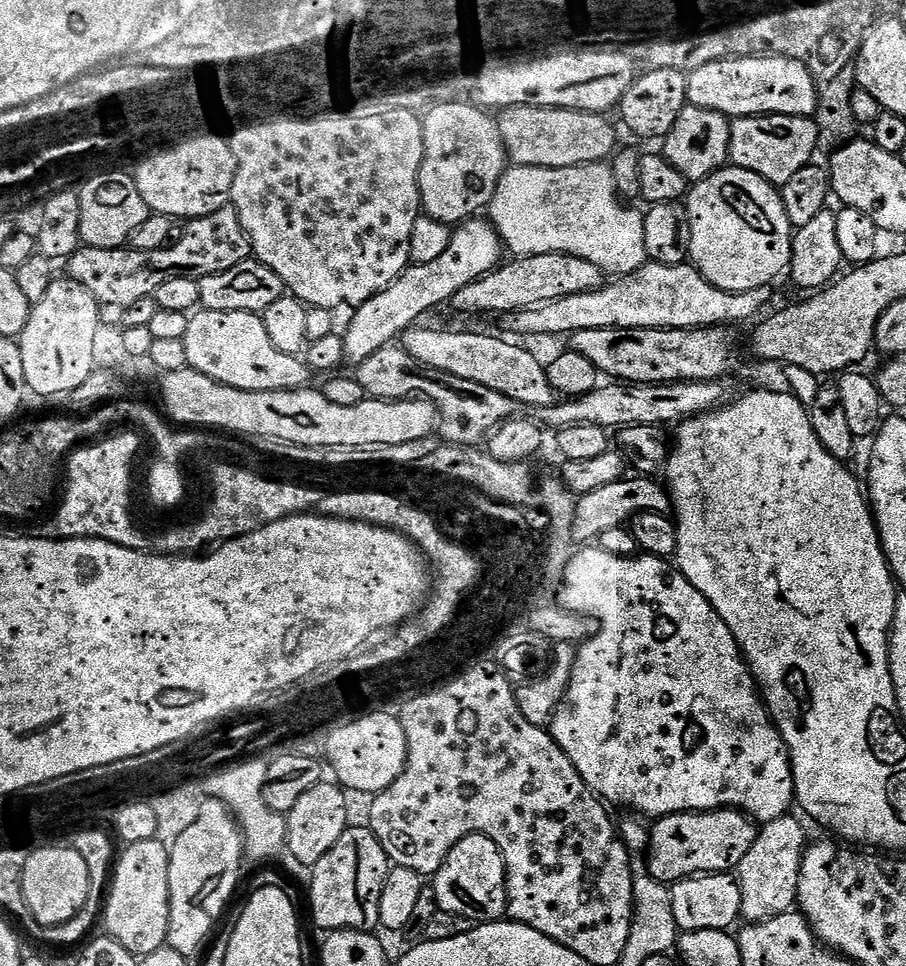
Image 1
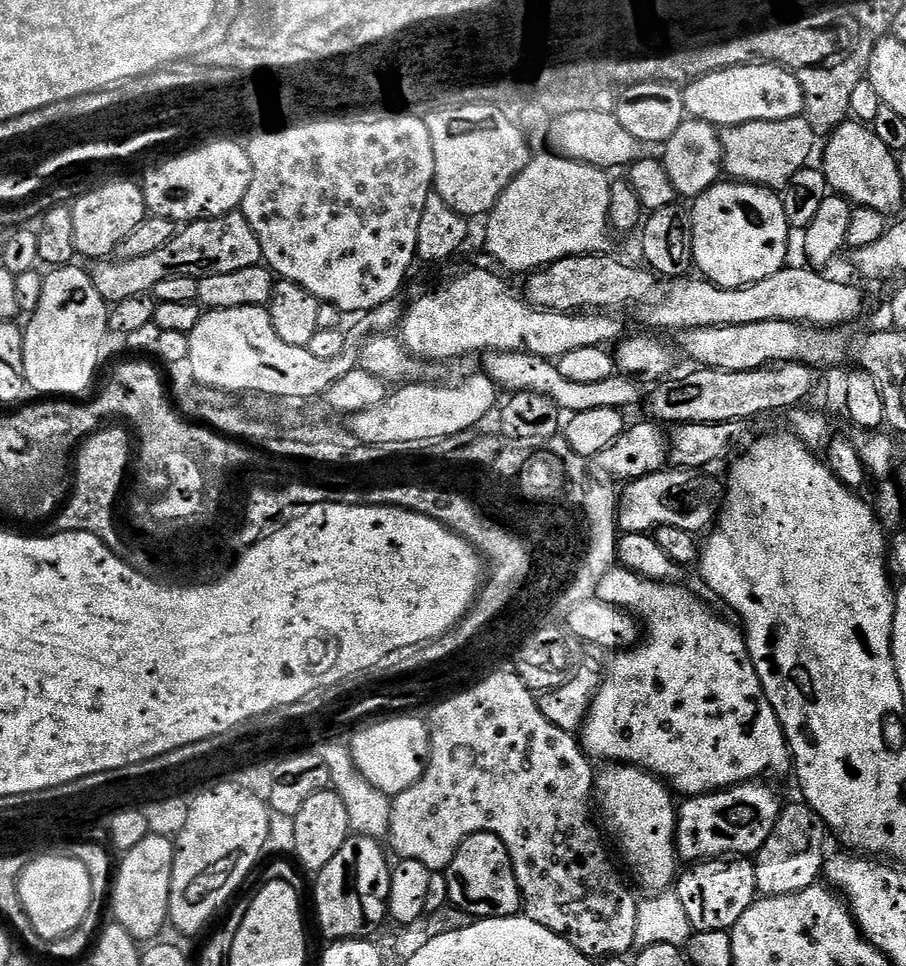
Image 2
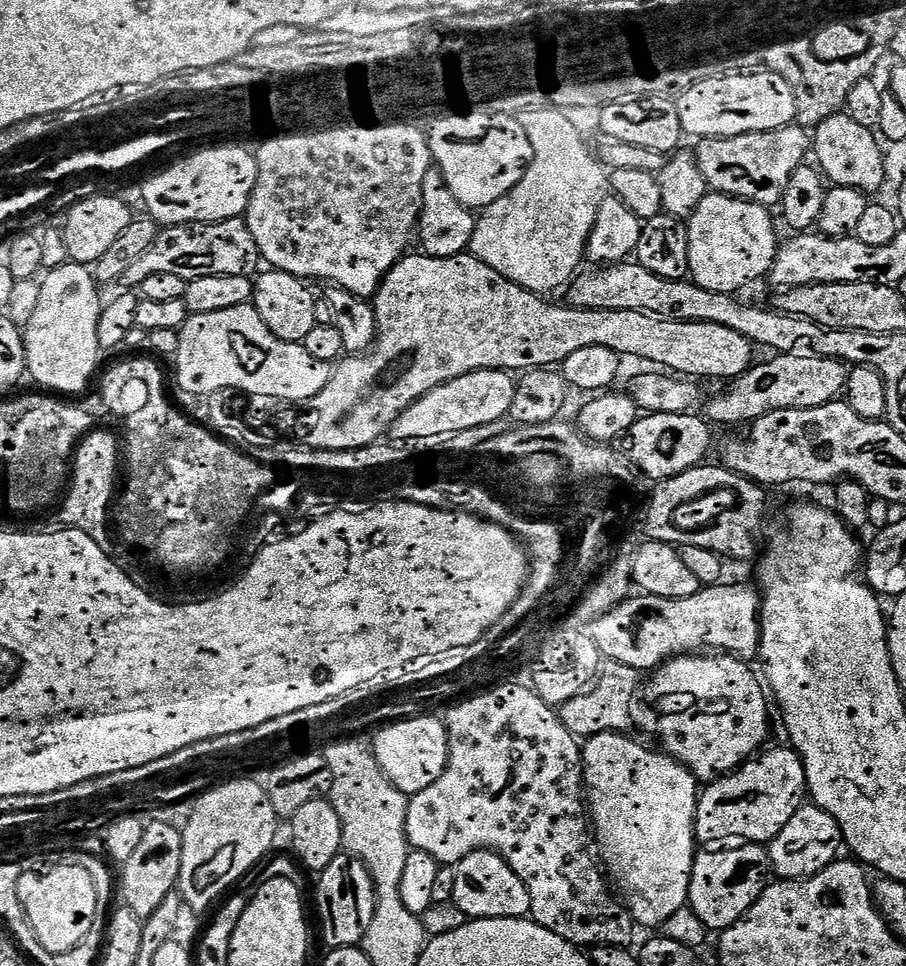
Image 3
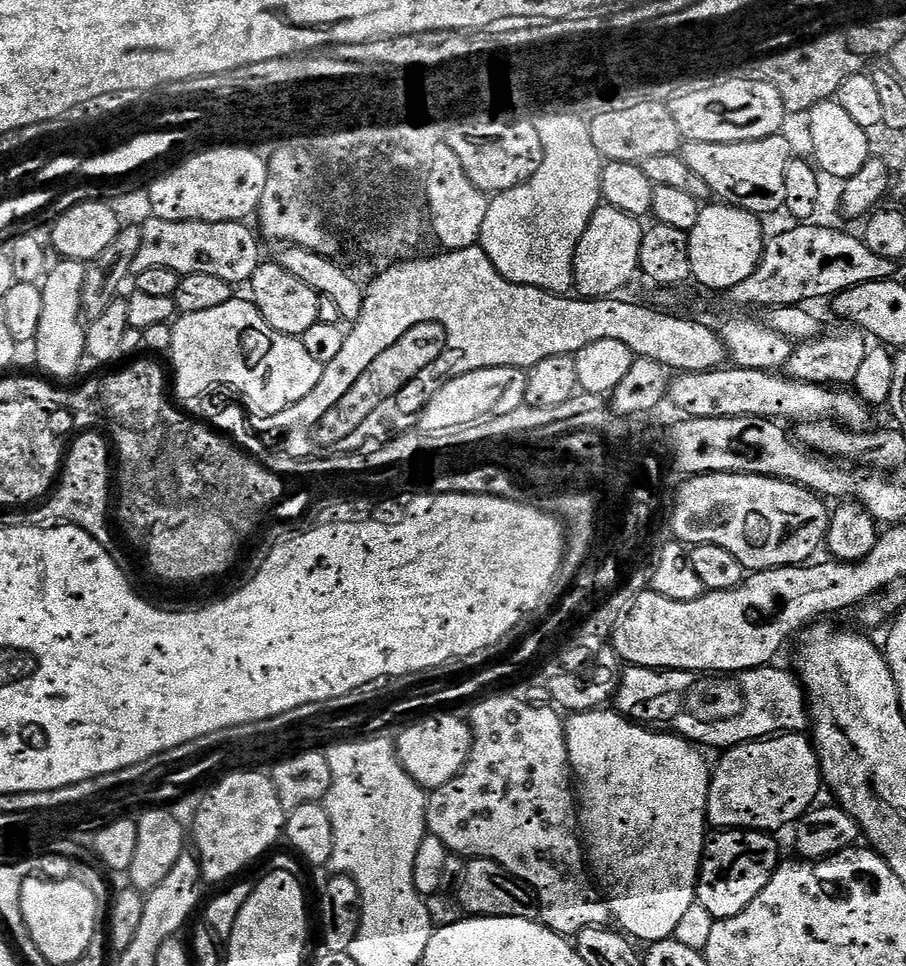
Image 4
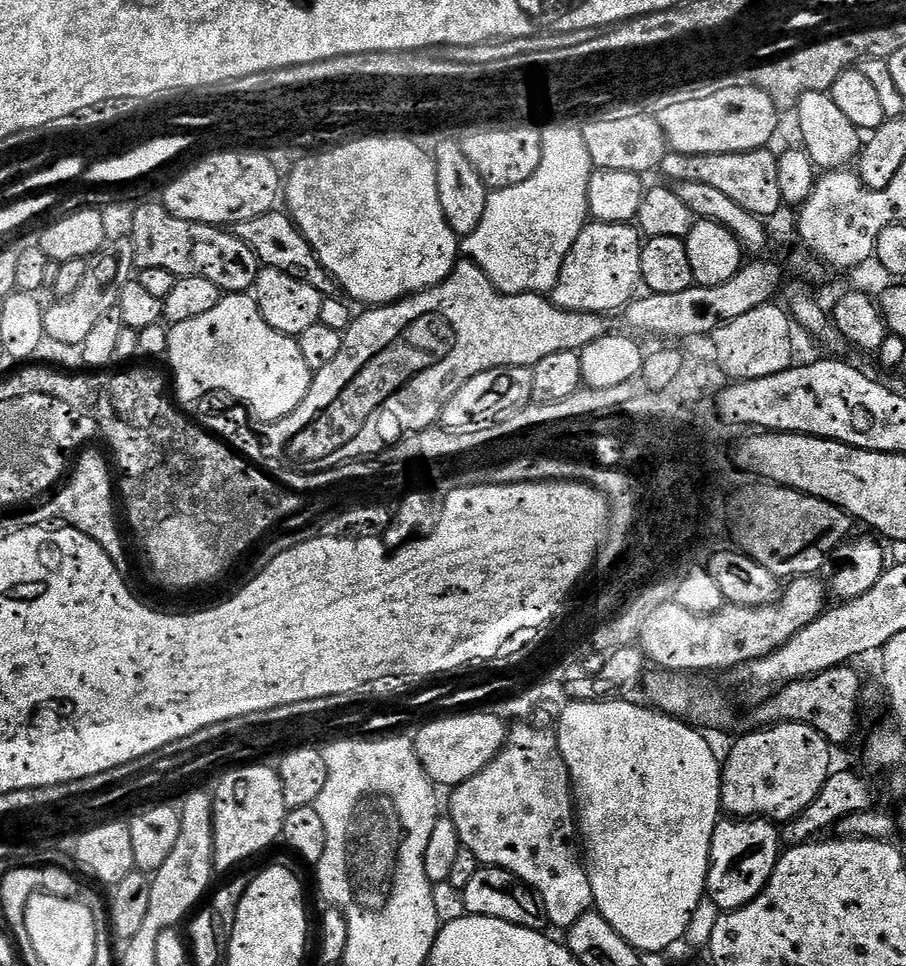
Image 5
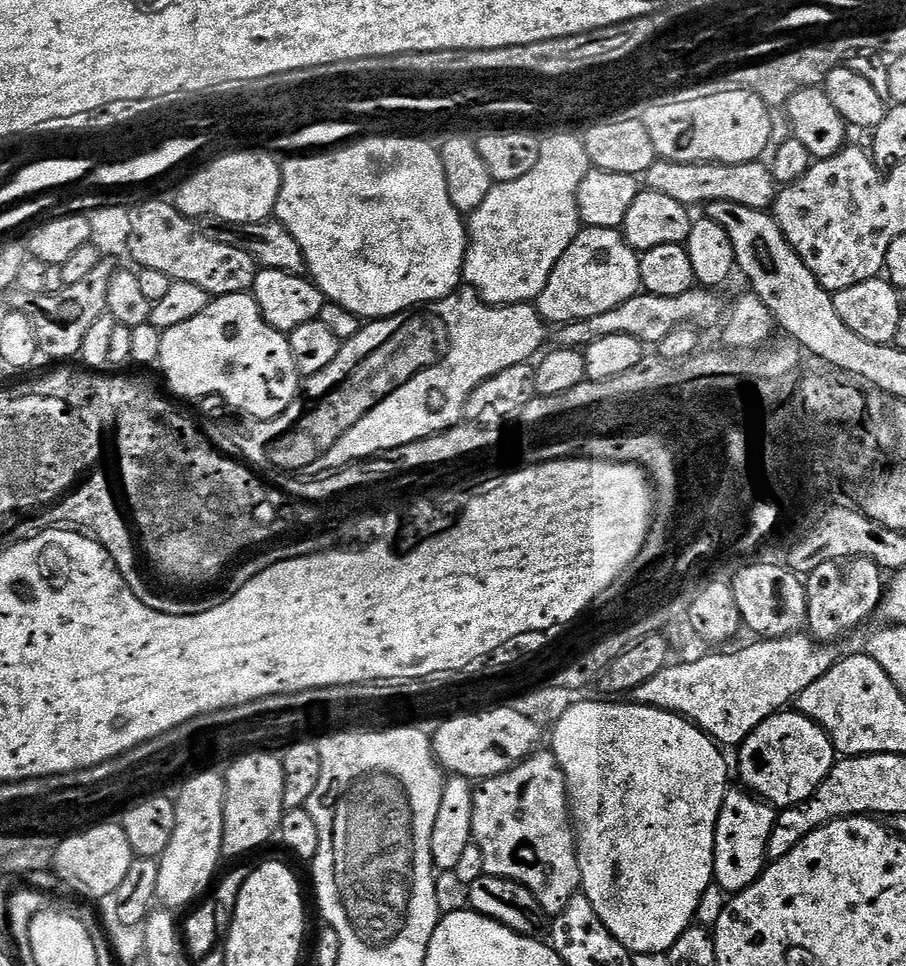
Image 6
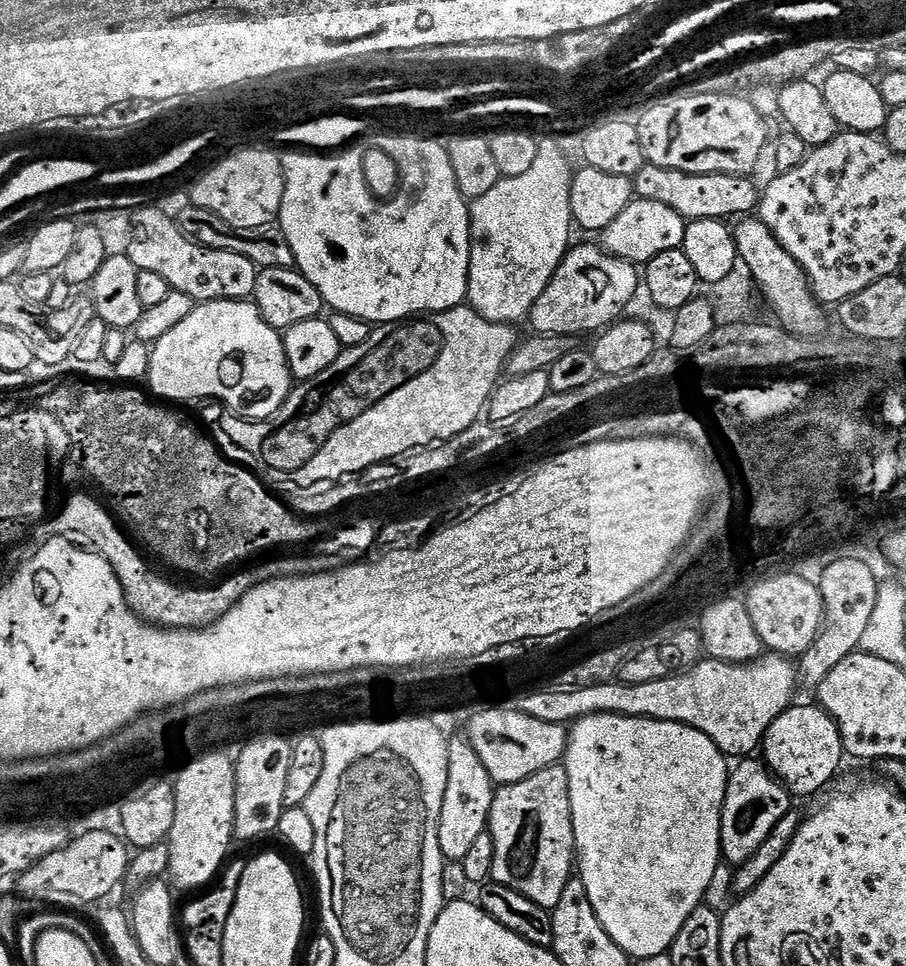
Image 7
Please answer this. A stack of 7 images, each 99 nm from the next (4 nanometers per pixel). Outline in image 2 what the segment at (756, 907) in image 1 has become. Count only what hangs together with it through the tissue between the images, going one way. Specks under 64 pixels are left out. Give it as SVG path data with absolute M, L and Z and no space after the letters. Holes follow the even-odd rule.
M803 802L792 804L781 811L778 822L766 838L766 842L755 853L756 891L761 897L786 896L811 888L821 879L826 855L824 847L830 841L830 830L818 818L810 805Z

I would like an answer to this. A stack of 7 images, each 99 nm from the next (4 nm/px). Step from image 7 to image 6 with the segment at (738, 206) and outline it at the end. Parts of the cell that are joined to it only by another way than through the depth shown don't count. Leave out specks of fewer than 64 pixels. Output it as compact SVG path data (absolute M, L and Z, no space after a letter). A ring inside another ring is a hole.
M657 158L646 173L646 184L651 191L666 194L674 198L674 202L689 206L738 202L738 206L750 206L759 212L771 209L778 195L778 185L772 177L771 167L760 160L741 164L683 164Z

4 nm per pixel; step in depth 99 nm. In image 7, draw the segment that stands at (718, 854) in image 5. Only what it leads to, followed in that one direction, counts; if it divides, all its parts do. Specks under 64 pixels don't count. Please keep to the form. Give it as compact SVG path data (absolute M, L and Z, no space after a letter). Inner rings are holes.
M744 758L740 764L731 769L728 774L728 785L724 795L724 805L721 812L721 857L733 866L739 866L746 862L746 858L753 856L766 842L770 830L778 826L778 821L783 818L793 807L794 800L787 788L773 776L767 764L760 758Z

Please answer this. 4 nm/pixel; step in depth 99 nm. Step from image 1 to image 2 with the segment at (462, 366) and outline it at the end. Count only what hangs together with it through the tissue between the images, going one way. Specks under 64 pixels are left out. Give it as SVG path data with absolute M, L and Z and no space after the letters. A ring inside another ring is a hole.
M489 352L483 357L483 375L496 383L497 389L505 393L533 392L546 394L550 402L554 402L565 413L571 414L582 410L602 410L603 408L619 408L628 410L631 404L640 400L641 385L635 379L623 374L606 378L602 382L570 382L570 378L560 373L553 361L541 356L531 356L528 352Z

